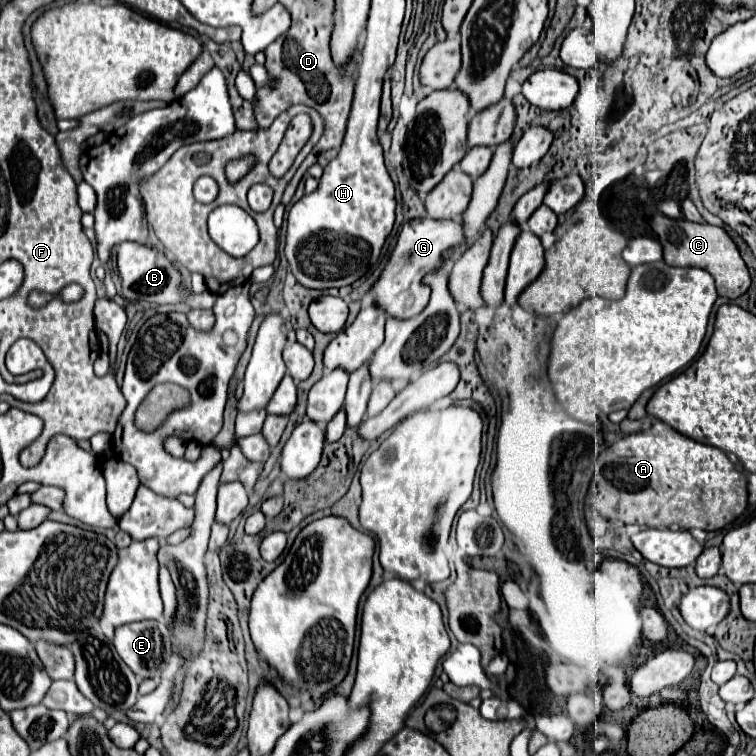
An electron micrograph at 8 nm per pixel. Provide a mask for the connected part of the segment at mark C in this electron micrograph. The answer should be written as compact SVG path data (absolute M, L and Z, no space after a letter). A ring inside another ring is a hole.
M662 213L654 215L652 229L658 237L658 241L664 247L664 261L674 267L702 267L706 269L714 281L720 297L738 299L744 295L750 287L750 273L738 253L736 243L730 239L730 235L722 227L714 227L708 223L690 223L686 219L670 219Z

